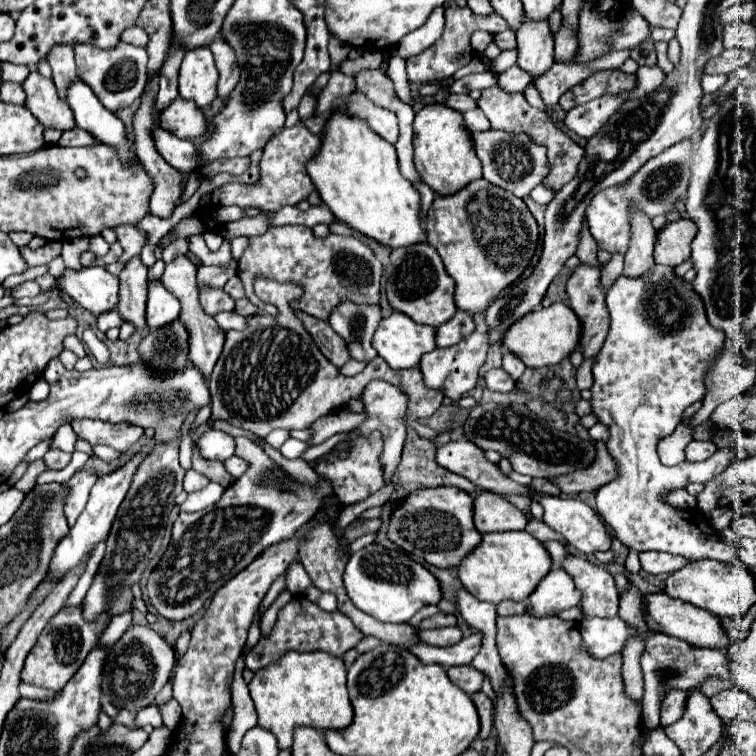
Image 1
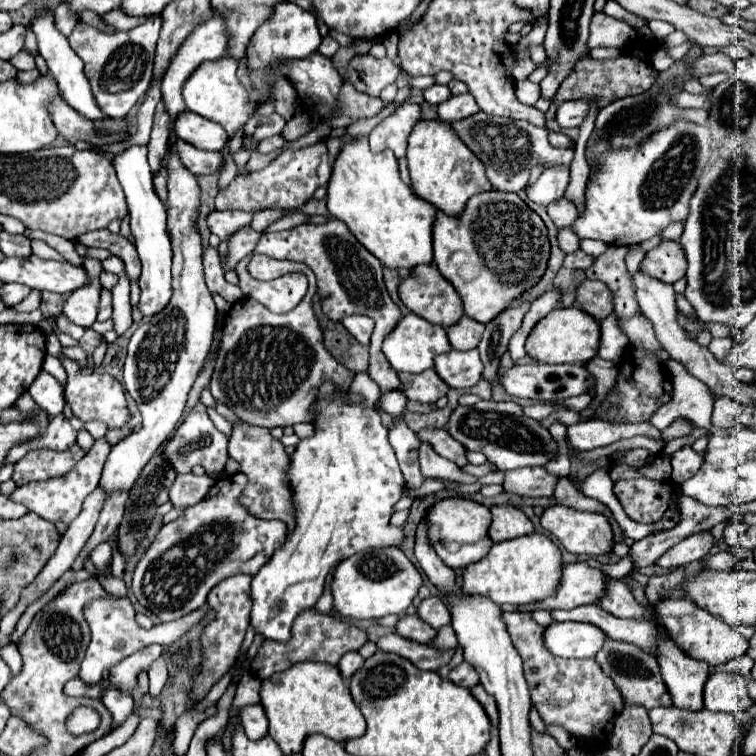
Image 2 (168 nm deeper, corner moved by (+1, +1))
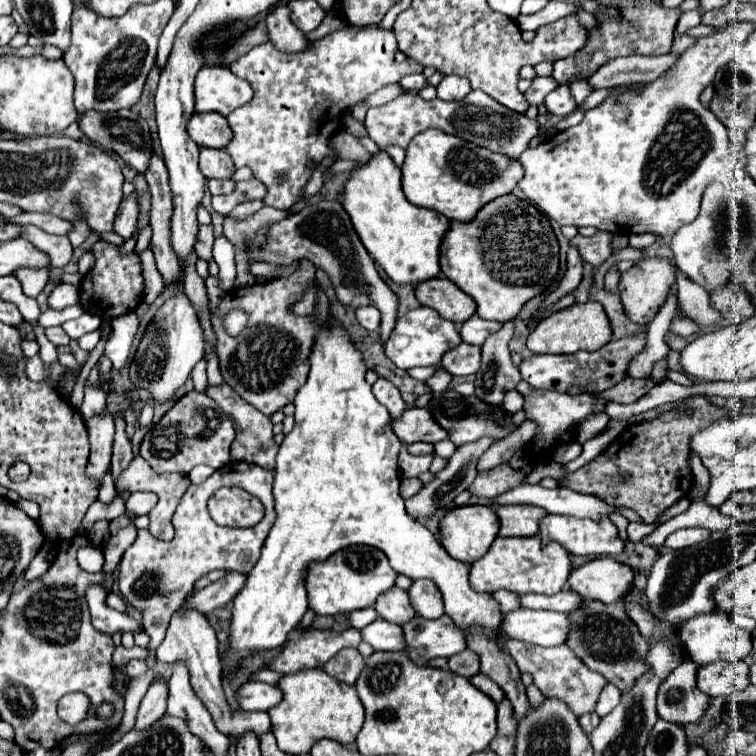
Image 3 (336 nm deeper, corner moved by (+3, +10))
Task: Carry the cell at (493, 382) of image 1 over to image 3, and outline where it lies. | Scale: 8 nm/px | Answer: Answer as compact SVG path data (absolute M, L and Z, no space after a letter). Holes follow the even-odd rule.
M633 335L625 339L613 339L605 347L597 351L577 351L571 355L531 355L529 359L523 359L519 365L521 379L525 379L531 387L539 389L553 389L569 395L579 393L601 393L605 389L615 387L627 377L629 363L637 353L643 351L647 343L647 337Z

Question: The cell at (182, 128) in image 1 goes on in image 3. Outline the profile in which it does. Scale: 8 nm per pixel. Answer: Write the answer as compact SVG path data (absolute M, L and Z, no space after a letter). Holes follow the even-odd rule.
M195 113L189 121L189 135L199 147L211 149L225 149L233 137L227 119L219 113Z

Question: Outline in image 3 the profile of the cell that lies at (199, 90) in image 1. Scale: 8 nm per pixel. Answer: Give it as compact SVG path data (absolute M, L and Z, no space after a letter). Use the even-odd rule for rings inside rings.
M203 67L195 79L195 111L215 111L227 117L237 107L253 99L253 89L247 81L233 75L227 67Z

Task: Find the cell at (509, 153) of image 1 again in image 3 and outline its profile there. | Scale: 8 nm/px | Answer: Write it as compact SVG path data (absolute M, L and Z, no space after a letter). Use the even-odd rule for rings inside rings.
M403 91L397 99L389 101L387 105L371 107L367 111L365 127L369 129L369 137L379 147L399 145L407 149L409 141L415 135L427 129L439 129L447 135L455 135L475 145L493 149L497 153L505 153L511 159L519 159L519 155L529 147L529 141L539 131L537 121L531 121L525 115L505 109L503 105L493 101L487 93L481 93L481 91L469 91L461 101L443 101L443 99L425 101L419 95L409 95Z

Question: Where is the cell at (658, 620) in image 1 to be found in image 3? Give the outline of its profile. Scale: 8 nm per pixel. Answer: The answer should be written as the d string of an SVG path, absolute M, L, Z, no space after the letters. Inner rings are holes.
M715 609L713 613L703 613L701 617L691 617L685 621L685 629L681 629L681 645L691 661L697 665L709 665L715 661L741 661L753 649L751 633L737 627L729 613Z

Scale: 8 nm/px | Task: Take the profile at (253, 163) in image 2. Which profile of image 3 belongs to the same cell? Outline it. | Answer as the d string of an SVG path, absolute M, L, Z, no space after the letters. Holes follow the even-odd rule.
M289 5L275 7L267 15L267 29L269 29L269 41L277 45L277 49L285 51L301 51L307 45L307 39L291 21L291 9Z

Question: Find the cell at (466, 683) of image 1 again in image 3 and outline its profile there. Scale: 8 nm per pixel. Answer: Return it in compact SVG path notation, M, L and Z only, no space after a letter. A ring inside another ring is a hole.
M465 649L453 657L449 657L449 669L457 675L463 675L463 677L473 677L479 673L479 661L477 661L477 653Z

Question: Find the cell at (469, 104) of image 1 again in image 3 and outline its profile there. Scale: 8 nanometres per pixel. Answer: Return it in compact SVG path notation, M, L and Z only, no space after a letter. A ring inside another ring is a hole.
M411 73L411 75L405 75L401 81L401 87L407 91L407 89L423 89L427 83L425 83L425 77L421 73Z

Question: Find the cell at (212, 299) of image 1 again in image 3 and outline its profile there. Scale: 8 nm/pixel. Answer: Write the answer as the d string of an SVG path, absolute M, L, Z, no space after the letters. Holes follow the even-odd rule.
M199 223L199 231L197 231L197 241L195 241L195 251L201 259L209 261L211 259L211 249L213 249L213 225L201 225Z

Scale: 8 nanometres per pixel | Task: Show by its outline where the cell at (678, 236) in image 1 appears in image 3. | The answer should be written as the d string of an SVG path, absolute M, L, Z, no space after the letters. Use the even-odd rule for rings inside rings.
M653 257L653 259L637 261L631 269L627 269L621 275L621 281L619 281L619 295L625 307L627 319L637 325L649 325L655 319L657 311L665 305L673 285L675 285L675 265L669 259Z

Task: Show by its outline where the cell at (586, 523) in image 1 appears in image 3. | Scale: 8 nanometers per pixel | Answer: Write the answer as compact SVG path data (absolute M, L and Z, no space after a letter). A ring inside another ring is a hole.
M547 515L541 519L541 541L557 541L573 555L619 555L625 549L625 541L617 535L617 527L611 519L595 523L589 519Z

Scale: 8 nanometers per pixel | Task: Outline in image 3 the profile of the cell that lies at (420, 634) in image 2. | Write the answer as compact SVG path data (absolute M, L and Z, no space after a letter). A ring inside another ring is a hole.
M391 587L389 591L381 593L381 597L377 597L377 601L375 601L375 611L379 613L379 617L383 617L385 621L391 621L395 625L403 625L405 621L411 621L415 617L407 591L399 589L399 587Z

